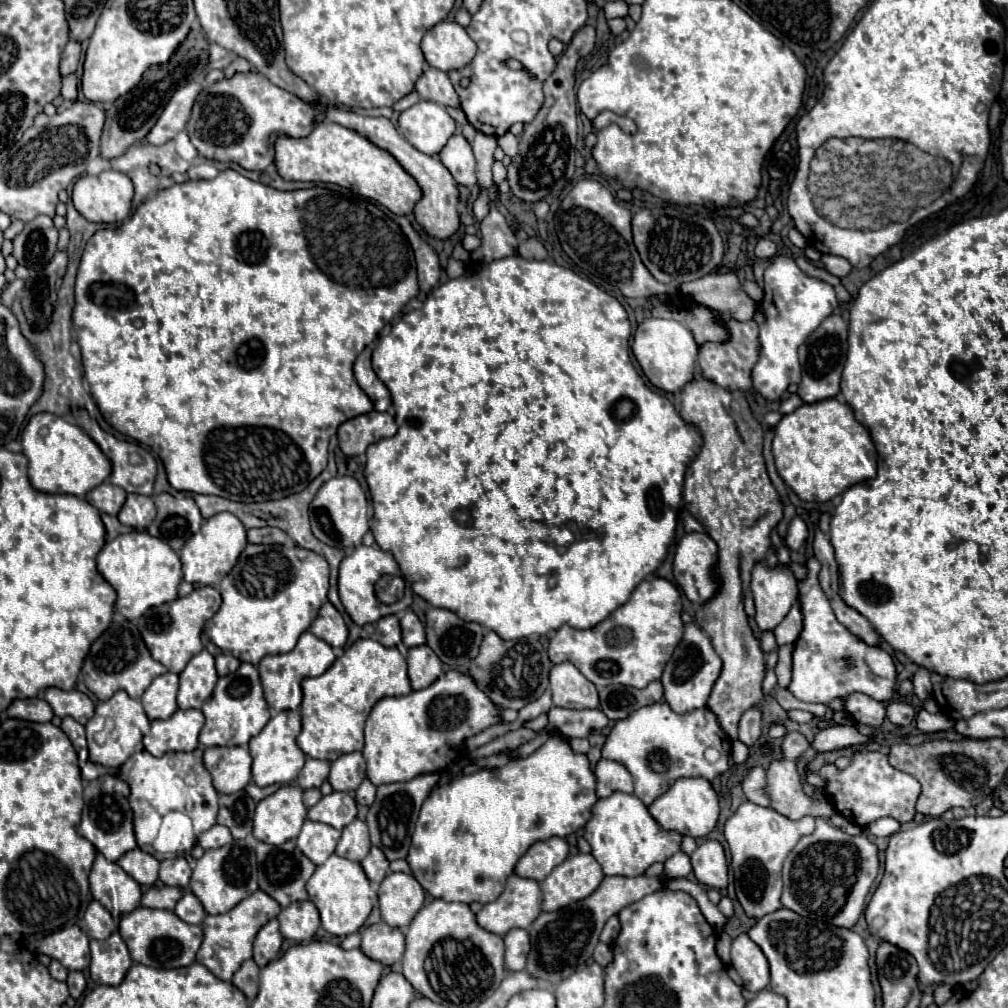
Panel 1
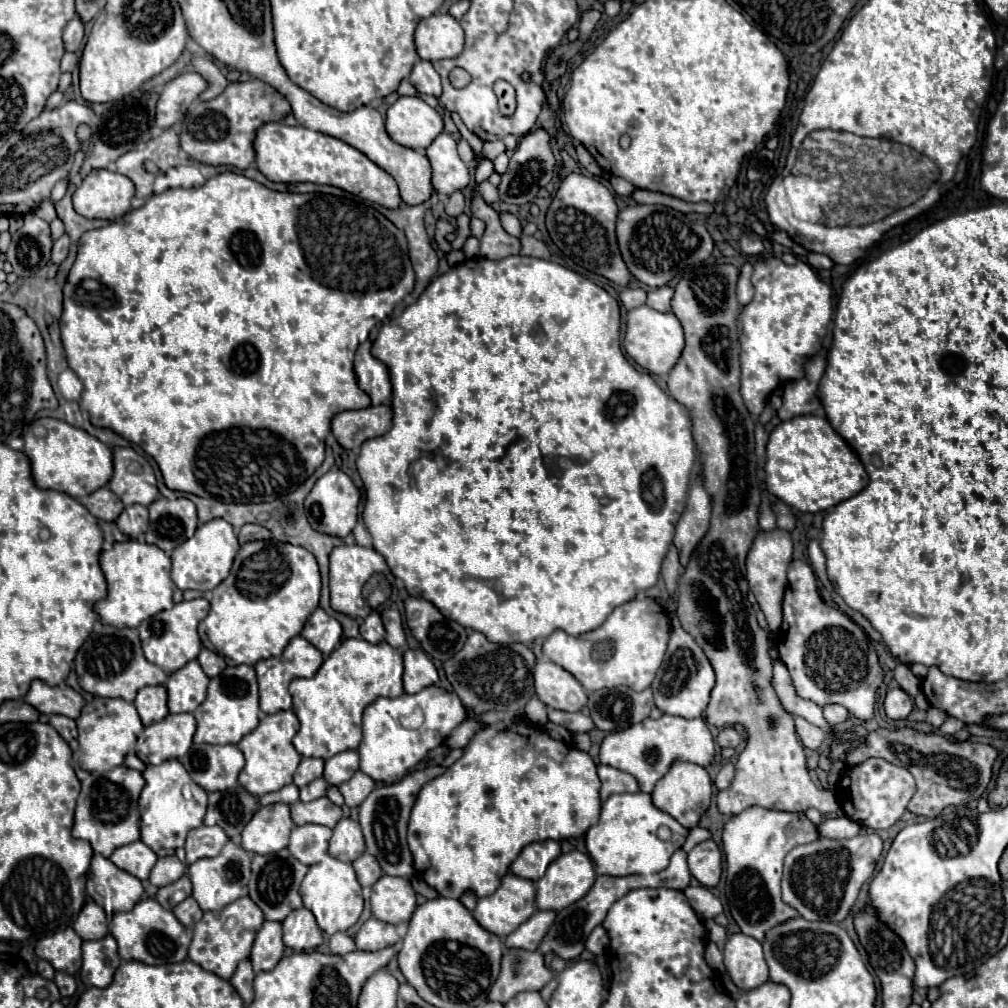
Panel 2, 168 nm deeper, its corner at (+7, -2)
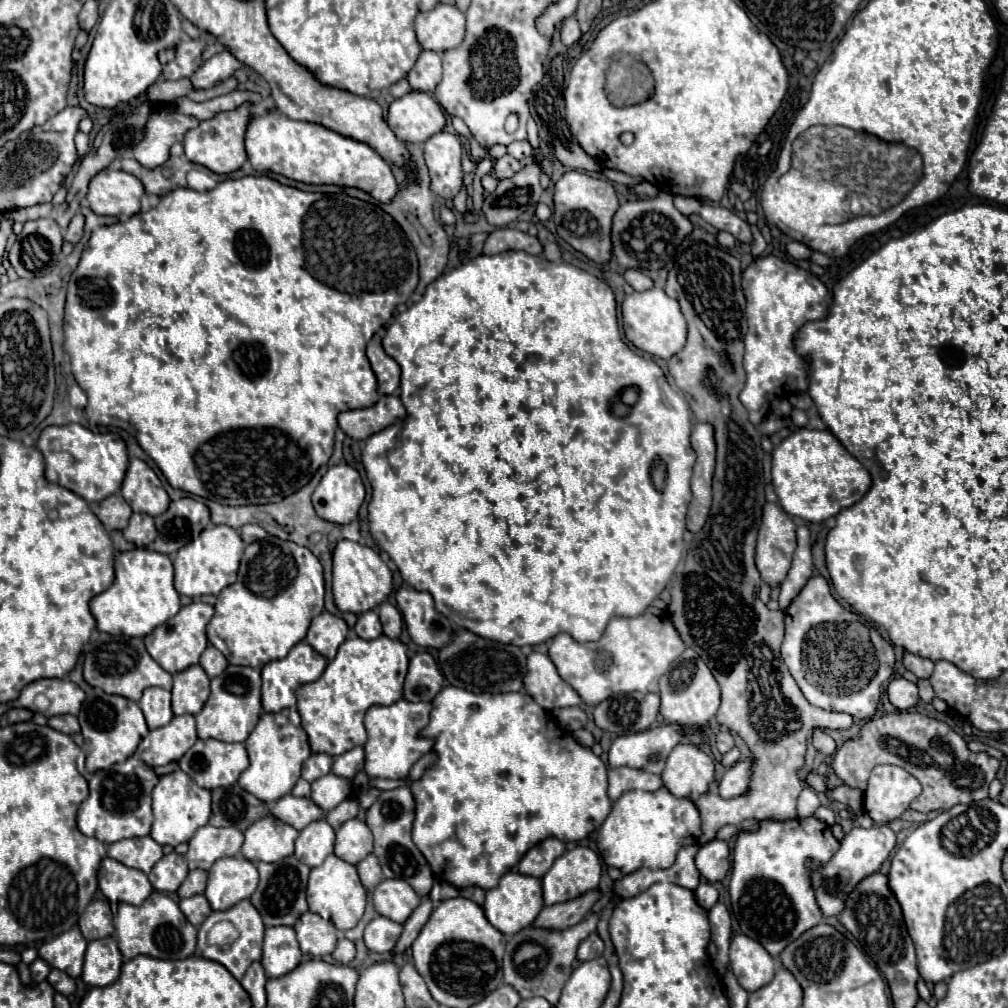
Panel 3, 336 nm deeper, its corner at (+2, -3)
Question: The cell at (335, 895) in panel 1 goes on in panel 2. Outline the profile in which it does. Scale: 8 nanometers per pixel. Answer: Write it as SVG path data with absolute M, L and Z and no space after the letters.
M325 855L323 861L309 867L309 873L305 875L299 893L303 897L303 905L309 911L313 911L319 929L325 931L327 935L347 931L361 917L363 897L361 897L361 885L359 885L359 881L355 877L353 865L343 863L343 861L339 861L339 859L331 857L331 855Z

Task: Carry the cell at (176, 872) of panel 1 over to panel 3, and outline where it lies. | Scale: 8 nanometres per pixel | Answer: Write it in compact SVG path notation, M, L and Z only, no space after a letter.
M172 852L172 854L164 854L152 868L152 872L148 874L150 884L160 890L160 892L168 892L174 894L180 884L184 882L184 878L188 876L188 864L186 858Z

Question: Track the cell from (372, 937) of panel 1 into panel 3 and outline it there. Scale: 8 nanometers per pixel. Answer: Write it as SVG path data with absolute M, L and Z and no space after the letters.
M376 916L364 930L364 942L368 950L384 954L390 952L402 934L402 926L386 916Z

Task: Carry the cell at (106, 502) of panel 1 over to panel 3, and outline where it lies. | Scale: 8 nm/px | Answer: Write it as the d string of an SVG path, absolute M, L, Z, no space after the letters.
M120 494L108 496L106 500L90 504L90 506L92 506L94 514L102 520L102 524L106 528L110 528L110 530L124 530L128 526L132 508L126 504L126 500Z

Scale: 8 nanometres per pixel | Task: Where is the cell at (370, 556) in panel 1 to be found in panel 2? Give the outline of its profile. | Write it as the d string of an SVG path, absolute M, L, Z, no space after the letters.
M341 545L335 547L329 555L329 587L331 587L331 607L351 619L365 619L367 615L373 613L373 609L363 601L361 597L361 589L365 585L365 581L373 575L373 573L391 573L383 555L379 555L375 549L365 549L359 545Z

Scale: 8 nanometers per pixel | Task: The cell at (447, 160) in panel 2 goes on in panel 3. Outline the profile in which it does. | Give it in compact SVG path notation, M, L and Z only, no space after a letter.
M438 132L424 142L424 160L430 172L430 190L444 198L452 200L462 188L462 144L460 138L450 132Z

